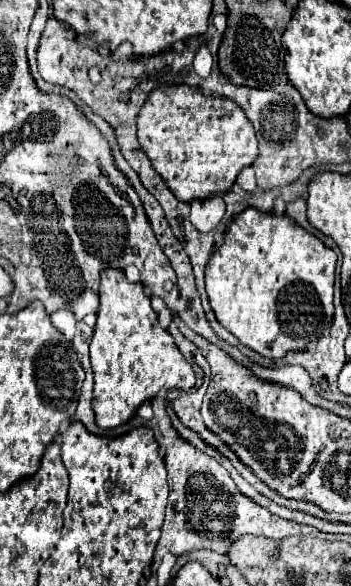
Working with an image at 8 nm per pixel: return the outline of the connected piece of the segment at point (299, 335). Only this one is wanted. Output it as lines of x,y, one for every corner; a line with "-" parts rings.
246,208
232,220
224,242
214,250
206,266
206,292
216,320
232,332
240,344
270,360
278,360
292,350
304,350
306,344
316,342
332,322
334,270
334,250
326,248
314,234
298,228
288,216
272,216
270,212

